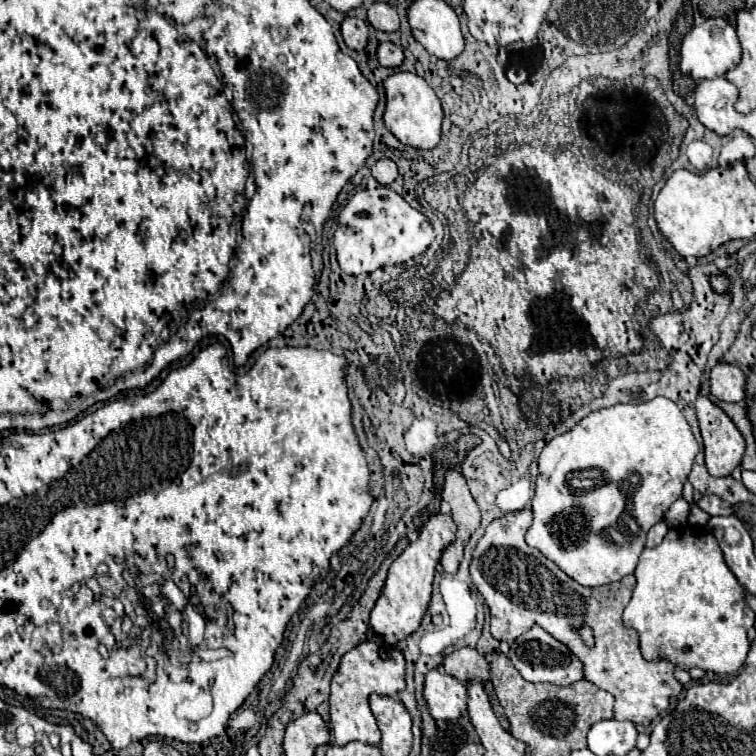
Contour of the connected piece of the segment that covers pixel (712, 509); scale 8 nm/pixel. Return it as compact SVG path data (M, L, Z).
M703 496L697 506L703 508L705 512L709 512L711 516L731 516L733 508L723 508L721 504L723 504L723 500L717 496Z

